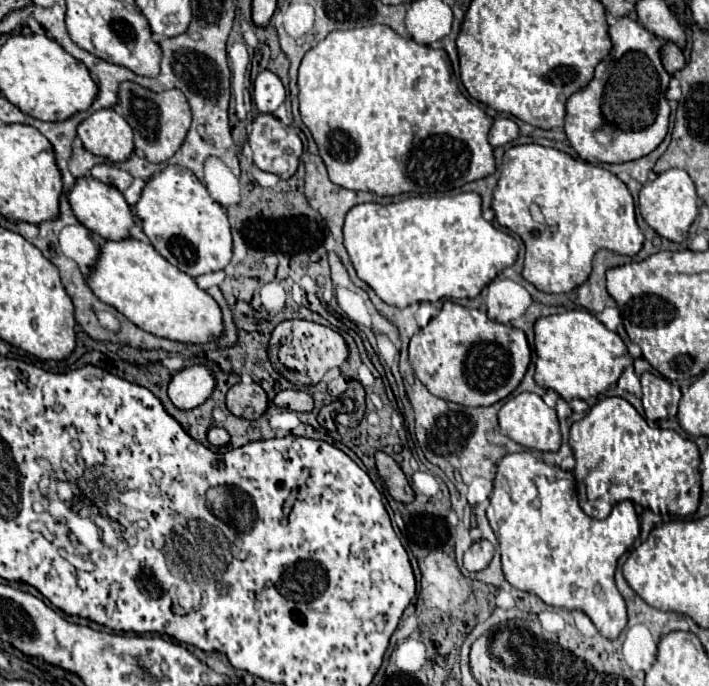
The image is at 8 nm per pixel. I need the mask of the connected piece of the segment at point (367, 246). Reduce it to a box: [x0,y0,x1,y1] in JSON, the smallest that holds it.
[343,192,517,308]

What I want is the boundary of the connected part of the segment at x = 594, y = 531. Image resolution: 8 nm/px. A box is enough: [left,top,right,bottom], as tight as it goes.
[486,452,639,640]

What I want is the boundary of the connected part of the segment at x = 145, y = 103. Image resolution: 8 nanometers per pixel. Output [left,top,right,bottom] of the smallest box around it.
[119,82,191,162]

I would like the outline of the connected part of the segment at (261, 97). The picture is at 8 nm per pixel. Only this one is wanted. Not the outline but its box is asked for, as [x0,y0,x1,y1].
[253,70,285,112]

